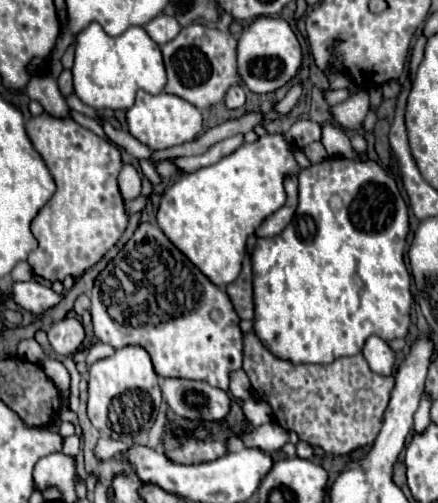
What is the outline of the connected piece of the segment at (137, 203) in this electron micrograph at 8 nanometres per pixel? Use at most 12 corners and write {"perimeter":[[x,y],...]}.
{"perimeter":[[139,196],[135,200],[125,201],[124,208],[131,216],[142,211],[149,199]]}

